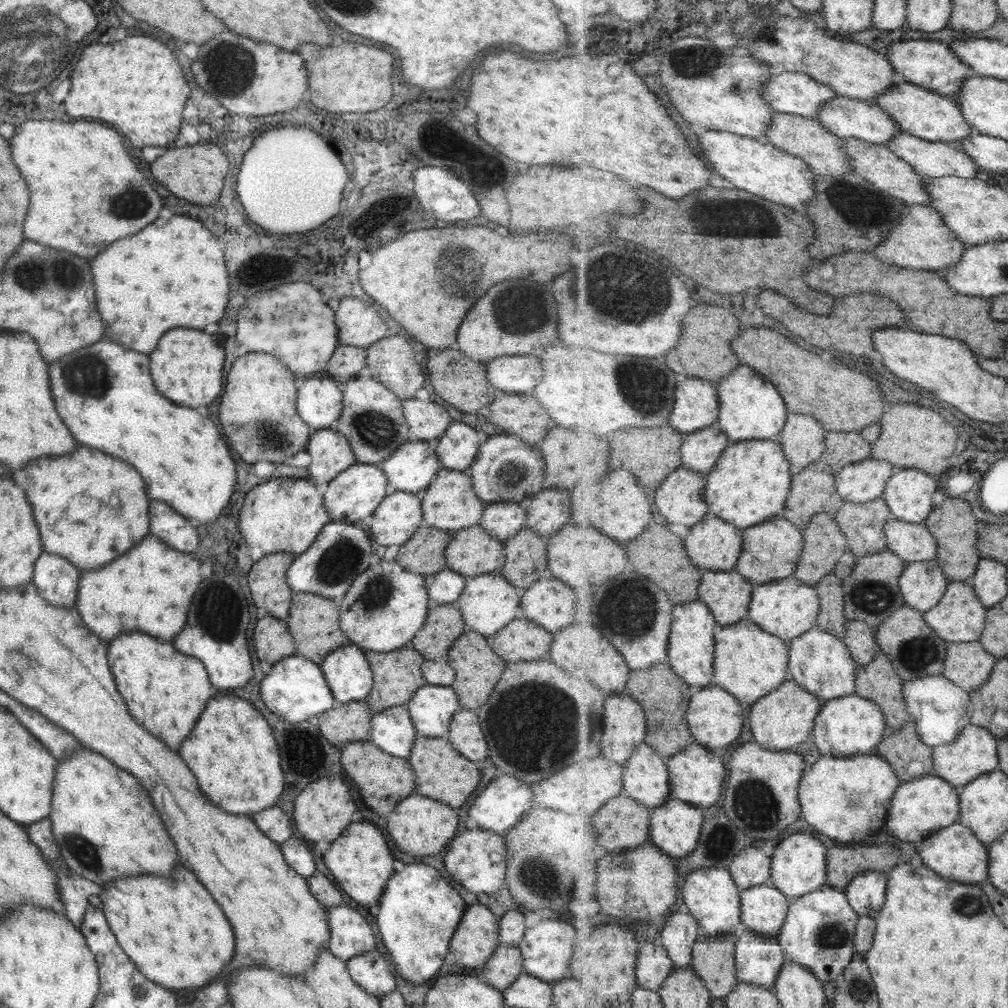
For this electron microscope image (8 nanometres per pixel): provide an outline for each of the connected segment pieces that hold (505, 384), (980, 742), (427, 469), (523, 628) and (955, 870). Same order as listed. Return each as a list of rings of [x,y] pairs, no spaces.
[[[501,356],[492,358],[485,364],[487,383],[499,393],[525,392],[533,388],[541,380],[541,366],[539,360],[533,356]]]
[[[970,722],[953,744],[932,747],[935,761],[935,770],[932,774],[944,778],[960,789],[978,776],[999,768],[1000,752],[998,751],[998,744],[999,738],[988,728]]]
[[[409,440],[380,464],[389,491],[409,494],[425,490],[440,469],[431,443]]]
[[[511,620],[497,634],[489,637],[493,652],[507,662],[533,660],[549,650],[551,634],[527,620]]]
[[[959,822],[941,829],[932,834],[917,846],[921,848],[916,858],[923,858],[924,866],[929,866],[936,874],[949,881],[957,881],[962,884],[979,886],[989,881],[989,850],[988,845],[969,828],[968,825]]]

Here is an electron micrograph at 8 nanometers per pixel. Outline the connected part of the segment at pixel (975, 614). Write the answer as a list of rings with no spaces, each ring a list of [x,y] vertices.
[[[950,581],[948,591],[936,607],[924,613],[928,625],[948,643],[968,643],[979,641],[987,624],[988,606],[976,595],[973,584],[969,581]]]

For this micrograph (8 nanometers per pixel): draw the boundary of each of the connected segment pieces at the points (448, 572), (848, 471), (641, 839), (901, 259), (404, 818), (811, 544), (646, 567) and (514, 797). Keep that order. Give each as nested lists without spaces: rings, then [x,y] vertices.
[[[446,567],[434,575],[424,575],[423,577],[425,590],[429,596],[429,608],[455,602],[463,588],[463,580],[465,580],[459,573]]]
[[[873,458],[846,464],[836,475],[836,489],[845,502],[868,503],[883,497],[888,480],[898,471],[888,460]]]
[[[617,796],[595,816],[597,842],[607,850],[635,851],[649,842],[652,810],[640,800]]]
[[[909,204],[906,205],[900,223],[880,246],[873,250],[873,254],[892,265],[944,273],[963,258],[966,247],[967,244],[955,236],[933,205]]]
[[[411,794],[405,800],[401,800],[393,812],[387,816],[387,834],[391,842],[403,852],[411,856],[433,856],[443,846],[447,846],[449,840],[455,834],[457,828],[456,810],[451,810],[435,800],[423,798],[419,794]]]
[[[817,513],[813,516],[807,528],[802,529],[804,532],[805,548],[800,556],[800,564],[794,575],[806,585],[816,587],[824,576],[833,573],[839,559],[849,549],[848,537],[840,529],[834,517],[829,513]]]
[[[653,524],[645,536],[639,536],[637,540],[631,540],[627,544],[627,552],[629,552],[629,560],[633,562],[635,570],[639,574],[649,576],[651,581],[657,582],[661,588],[665,588],[669,592],[669,596],[673,596],[673,604],[683,604],[691,601],[697,601],[700,598],[700,582],[703,579],[705,569],[701,569],[692,561],[692,557],[688,555],[688,551],[681,544],[681,538],[675,536],[669,526],[663,524]]]
[[[509,776],[493,778],[473,800],[469,808],[469,818],[481,830],[491,830],[495,834],[505,834],[521,816],[531,808],[531,790]]]

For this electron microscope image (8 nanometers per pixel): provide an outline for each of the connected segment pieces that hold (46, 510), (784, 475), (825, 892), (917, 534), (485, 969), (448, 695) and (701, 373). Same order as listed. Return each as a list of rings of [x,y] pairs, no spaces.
[[[73,448],[67,456],[35,458],[13,472],[33,508],[43,552],[69,560],[79,570],[99,568],[127,552],[149,530],[147,498],[139,474],[125,462],[93,448]]]
[[[779,440],[732,442],[708,474],[705,498],[712,514],[740,529],[755,527],[773,516],[781,516],[791,492],[791,461]]]
[[[827,884],[809,895],[792,899],[784,931],[777,938],[789,962],[804,964],[823,983],[836,983],[858,953],[855,937],[859,916],[848,896]]]
[[[891,519],[885,524],[888,546],[907,563],[933,560],[938,551],[936,536],[924,524]]]
[[[498,945],[481,968],[485,982],[502,993],[523,972],[521,960],[517,947]]]
[[[420,686],[404,706],[416,733],[444,738],[453,713],[460,710],[457,696],[449,686]]]
[[[696,305],[695,307],[691,307],[691,310],[687,312],[687,316],[683,320],[683,326],[687,330],[687,334],[681,338],[681,348],[683,350],[679,352],[677,358],[669,358],[667,364],[675,372],[689,374],[689,376],[699,376],[699,378],[707,378],[711,382],[721,382],[723,378],[727,378],[741,364],[739,358],[731,350],[731,340],[739,334],[741,328],[739,328],[737,316],[733,316],[731,310],[719,308],[719,324],[717,324],[717,314],[713,312],[713,314],[707,316],[707,308],[703,306]]]

